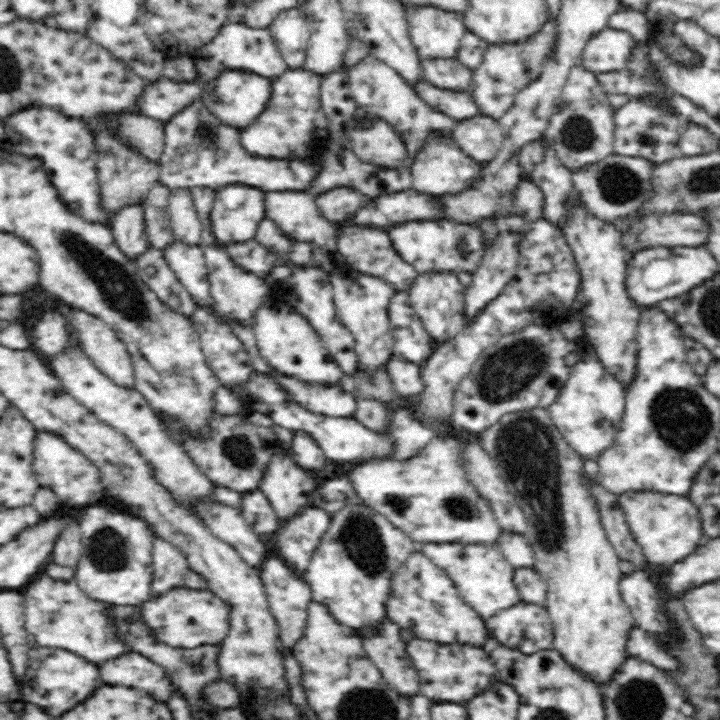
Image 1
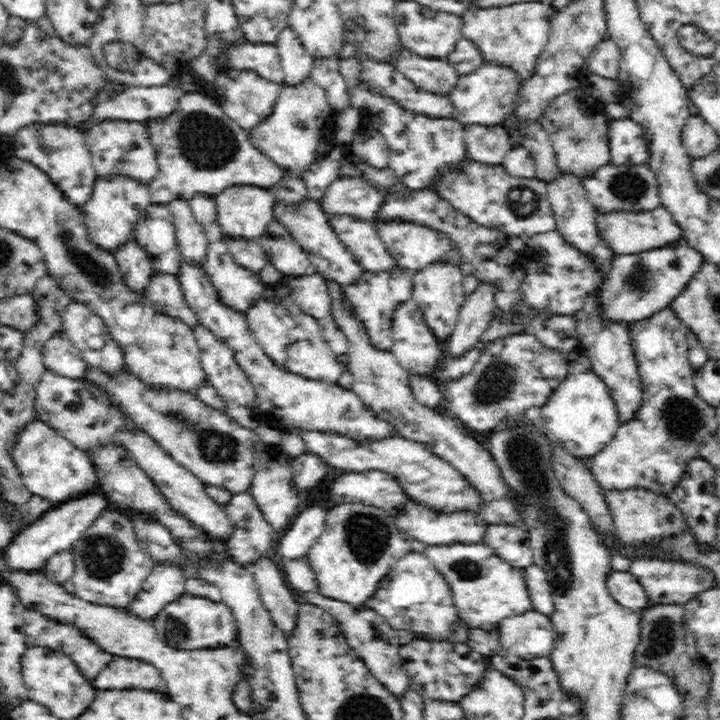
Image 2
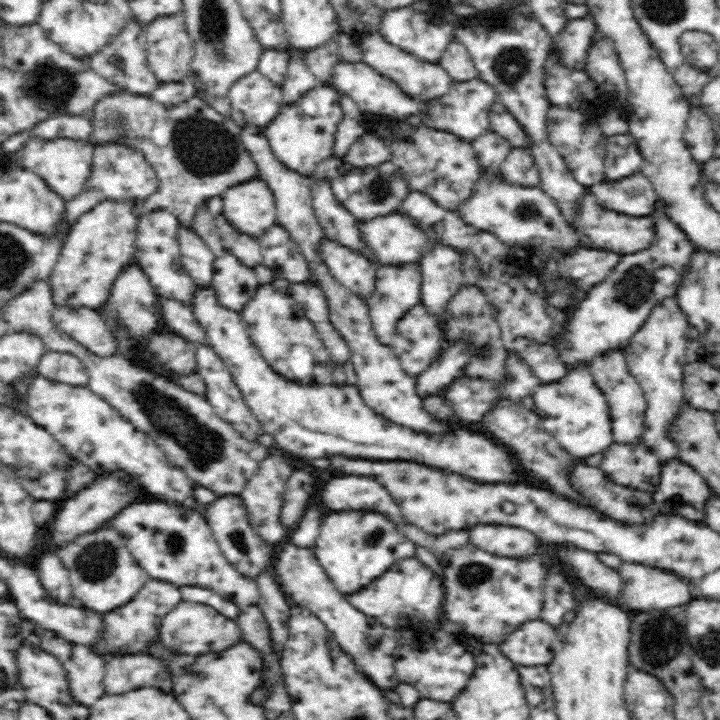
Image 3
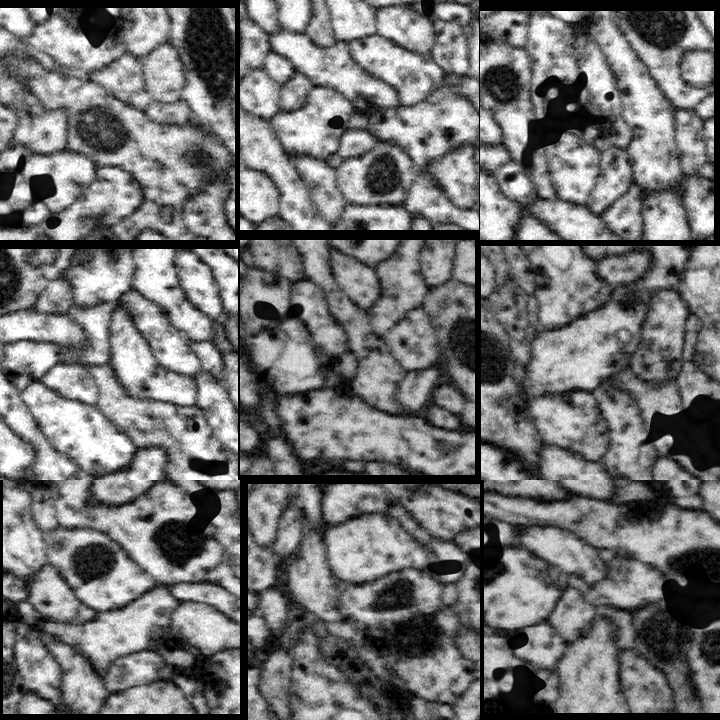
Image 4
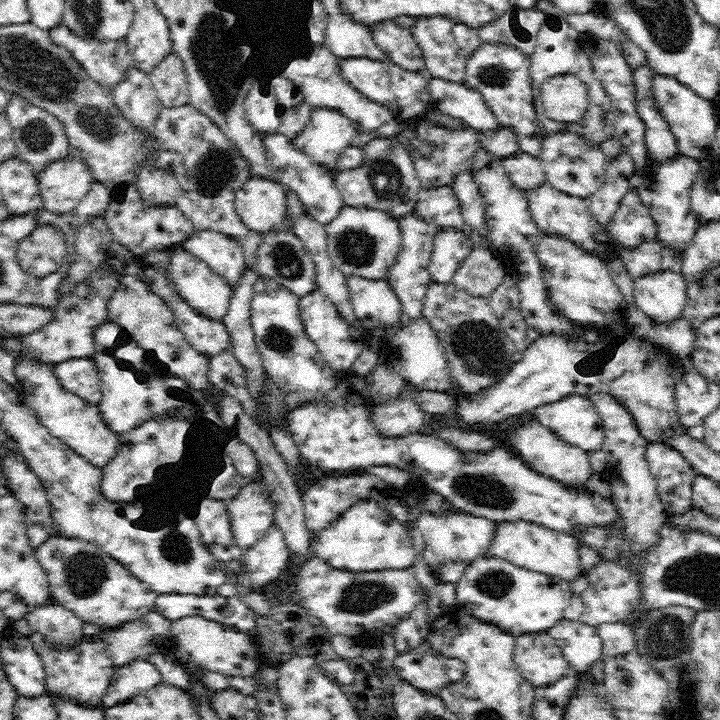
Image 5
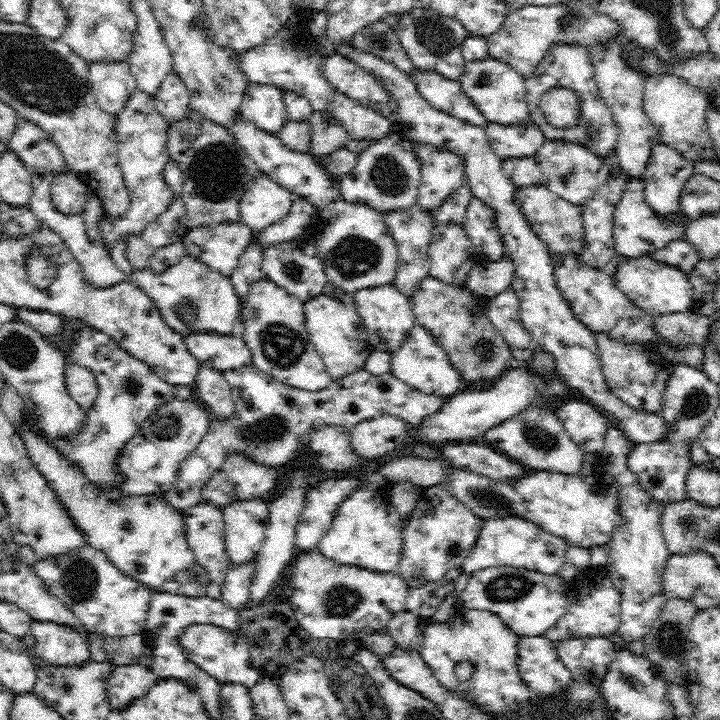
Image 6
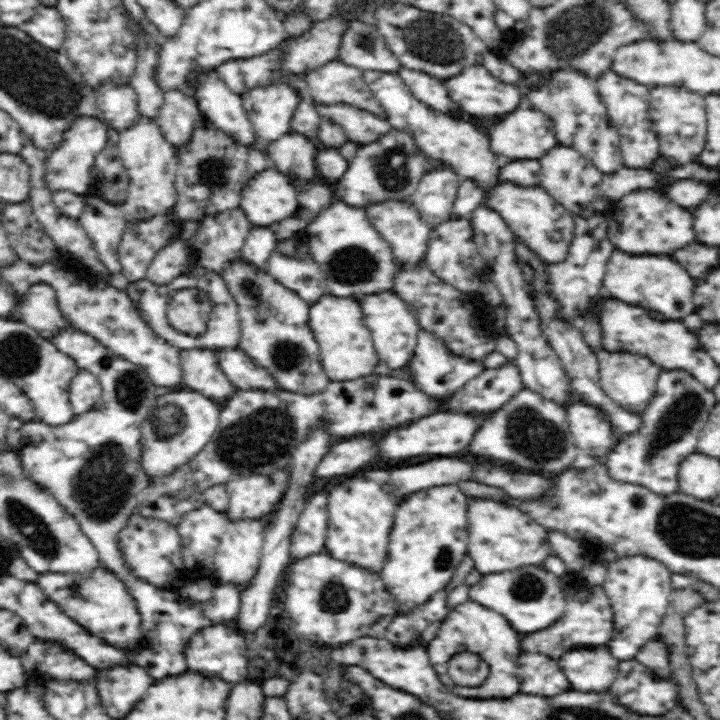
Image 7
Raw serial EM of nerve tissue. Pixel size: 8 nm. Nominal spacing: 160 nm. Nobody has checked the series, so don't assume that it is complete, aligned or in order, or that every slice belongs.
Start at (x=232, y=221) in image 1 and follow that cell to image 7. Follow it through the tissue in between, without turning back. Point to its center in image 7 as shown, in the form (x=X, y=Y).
(x=268, y=199)

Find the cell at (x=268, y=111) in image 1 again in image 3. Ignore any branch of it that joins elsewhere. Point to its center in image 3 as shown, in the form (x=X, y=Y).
(x=302, y=135)

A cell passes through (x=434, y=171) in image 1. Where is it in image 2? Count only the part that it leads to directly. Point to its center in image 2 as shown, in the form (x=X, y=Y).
(x=520, y=206)

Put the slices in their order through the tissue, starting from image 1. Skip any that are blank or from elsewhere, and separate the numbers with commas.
1, 2, 3, 4, 5, 6, 7

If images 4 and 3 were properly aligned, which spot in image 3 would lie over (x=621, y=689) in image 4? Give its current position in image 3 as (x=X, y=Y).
(x=617, y=697)

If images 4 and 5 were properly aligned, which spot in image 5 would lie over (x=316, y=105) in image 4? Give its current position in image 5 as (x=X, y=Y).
(x=317, y=115)

